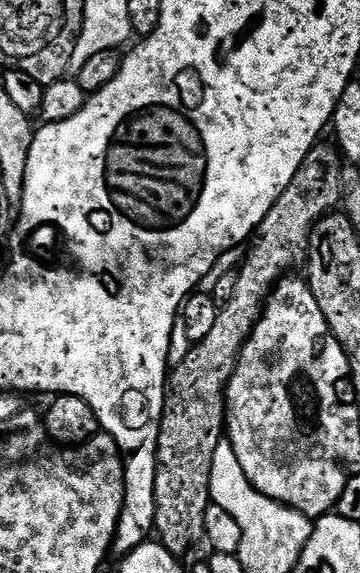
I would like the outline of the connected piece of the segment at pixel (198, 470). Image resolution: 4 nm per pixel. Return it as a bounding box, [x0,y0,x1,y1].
[154,142,342,557]

